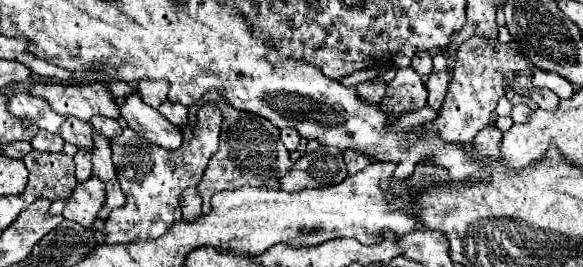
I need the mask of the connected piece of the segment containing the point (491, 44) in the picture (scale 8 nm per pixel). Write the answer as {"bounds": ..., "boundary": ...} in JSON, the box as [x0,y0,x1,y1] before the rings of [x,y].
{"bounds":[425,36,559,142],"boundary":[[[471,36],[457,50],[457,66],[453,72],[453,86],[449,88],[449,96],[445,98],[443,108],[439,110],[439,118],[435,122],[427,122],[425,128],[433,130],[445,142],[471,142],[475,134],[487,126],[491,112],[497,106],[497,100],[505,96],[505,88],[509,86],[513,92],[527,96],[541,109],[555,111],[559,96],[547,88],[533,86],[533,74],[521,56],[521,48],[515,42],[501,44],[499,40],[485,40],[479,36]]]}

